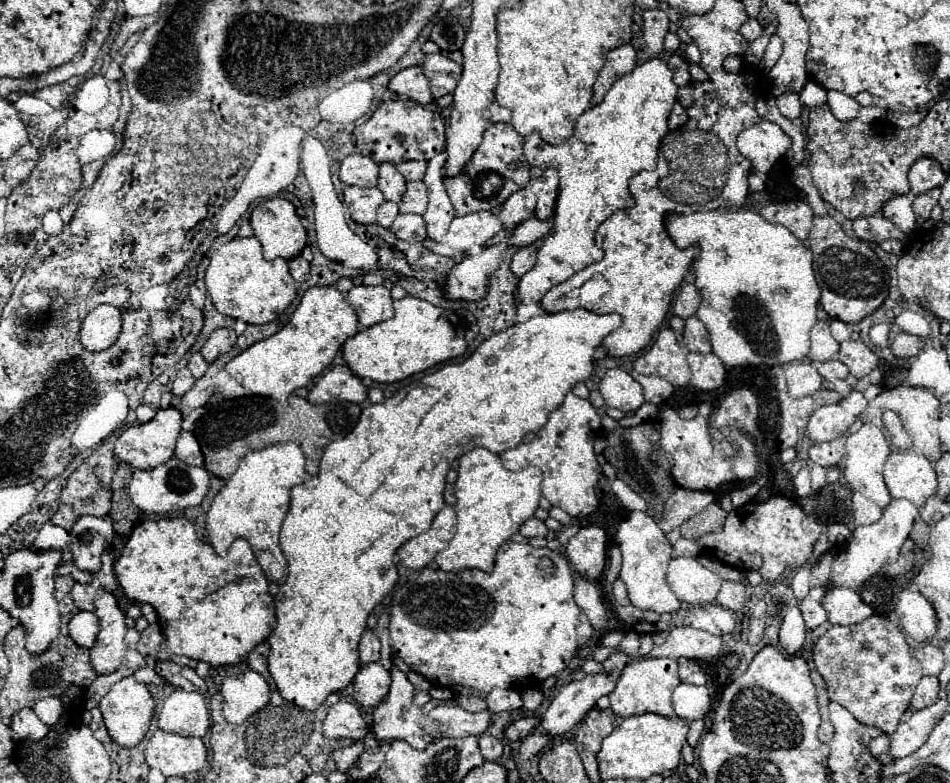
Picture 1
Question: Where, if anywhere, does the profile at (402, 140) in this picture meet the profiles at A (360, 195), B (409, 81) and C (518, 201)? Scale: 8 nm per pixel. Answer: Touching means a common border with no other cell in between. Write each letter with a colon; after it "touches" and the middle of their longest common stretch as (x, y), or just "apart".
A: apart
B: touches (416, 100)
C: apart

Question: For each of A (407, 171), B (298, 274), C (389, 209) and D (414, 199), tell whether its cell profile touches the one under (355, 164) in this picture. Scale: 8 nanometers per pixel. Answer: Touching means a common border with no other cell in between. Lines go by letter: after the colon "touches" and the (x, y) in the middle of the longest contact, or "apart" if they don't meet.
A: apart
B: apart
C: apart
D: apart

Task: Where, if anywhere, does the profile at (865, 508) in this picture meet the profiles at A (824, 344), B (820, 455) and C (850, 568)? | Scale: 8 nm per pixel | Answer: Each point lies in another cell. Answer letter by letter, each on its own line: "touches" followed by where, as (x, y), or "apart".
A: apart
B: apart
C: touches (867, 523)

